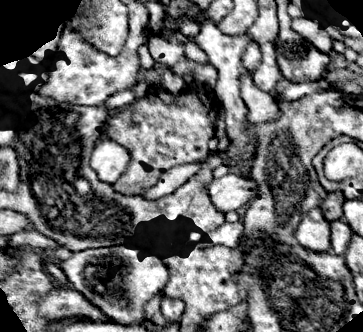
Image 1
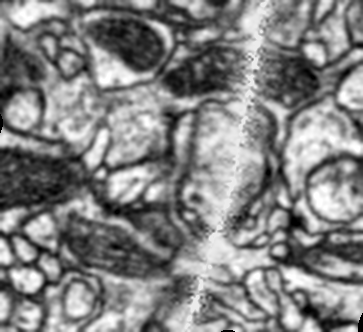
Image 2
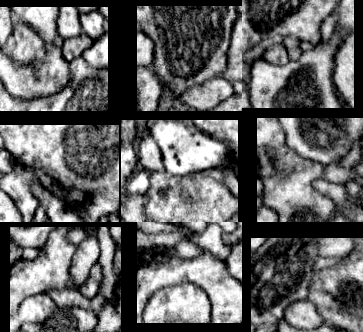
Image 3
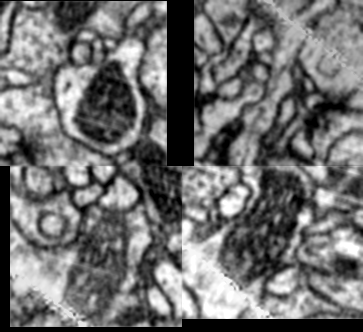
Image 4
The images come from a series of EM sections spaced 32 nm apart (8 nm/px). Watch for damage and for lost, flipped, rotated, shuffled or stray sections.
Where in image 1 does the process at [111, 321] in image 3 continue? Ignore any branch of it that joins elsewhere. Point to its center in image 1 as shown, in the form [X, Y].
[156, 17]

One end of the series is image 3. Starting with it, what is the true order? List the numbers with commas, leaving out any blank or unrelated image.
3, 4, 2, 1

